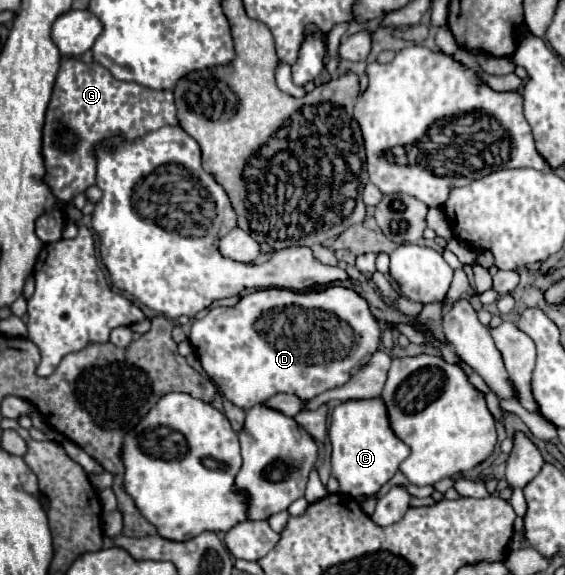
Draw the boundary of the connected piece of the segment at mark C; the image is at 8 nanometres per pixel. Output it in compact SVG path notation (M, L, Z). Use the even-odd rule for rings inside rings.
M383 398L347 400L335 406L329 426L331 440L331 466L333 476L339 480L341 494L349 496L373 496L397 470L399 464L409 456L409 446L401 442L389 426L389 414Z

